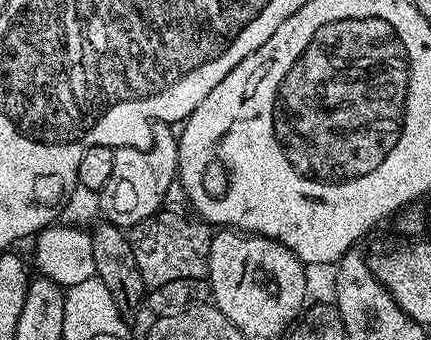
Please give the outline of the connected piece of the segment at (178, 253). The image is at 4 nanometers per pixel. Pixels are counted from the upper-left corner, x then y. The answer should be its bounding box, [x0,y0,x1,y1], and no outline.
[130,209,213,292]

